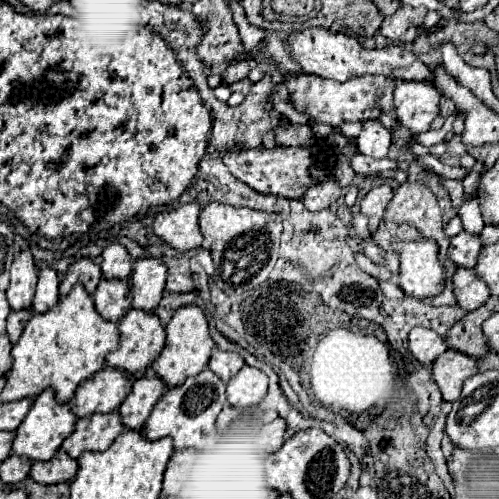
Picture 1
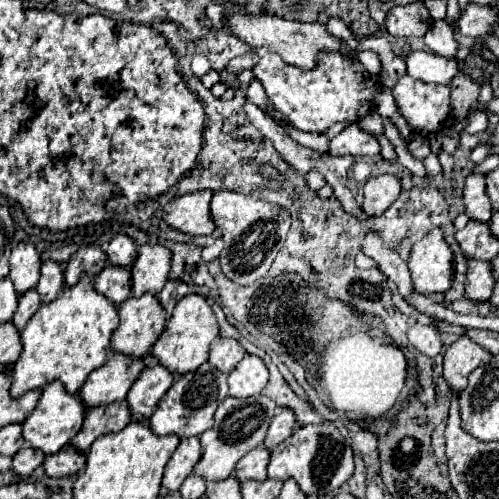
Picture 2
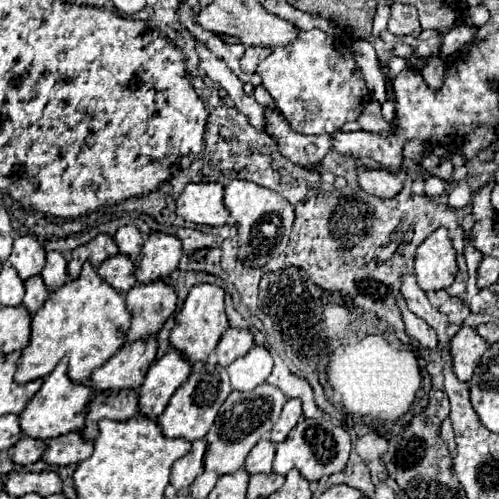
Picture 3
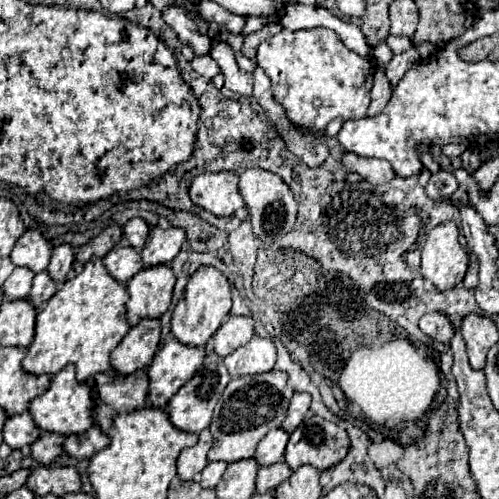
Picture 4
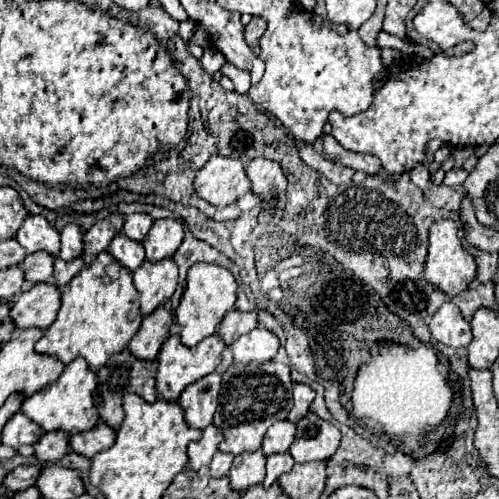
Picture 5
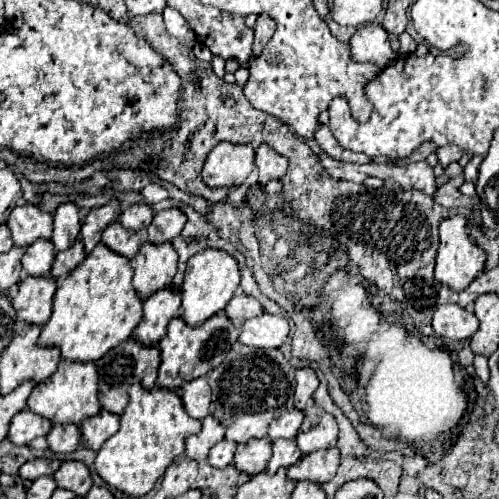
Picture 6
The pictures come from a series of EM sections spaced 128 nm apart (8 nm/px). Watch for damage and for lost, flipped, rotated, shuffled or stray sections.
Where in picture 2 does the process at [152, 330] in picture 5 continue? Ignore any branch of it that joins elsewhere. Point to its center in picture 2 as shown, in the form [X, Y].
[110, 384]

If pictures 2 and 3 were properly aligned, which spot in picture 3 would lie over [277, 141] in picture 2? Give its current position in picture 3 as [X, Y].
[277, 145]

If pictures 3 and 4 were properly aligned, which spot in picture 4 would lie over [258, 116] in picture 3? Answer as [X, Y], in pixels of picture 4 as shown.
[259, 111]

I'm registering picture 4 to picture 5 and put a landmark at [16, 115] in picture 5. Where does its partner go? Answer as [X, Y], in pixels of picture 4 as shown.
[15, 116]

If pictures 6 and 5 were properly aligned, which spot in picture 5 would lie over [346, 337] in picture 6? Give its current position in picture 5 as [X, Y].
[346, 341]

